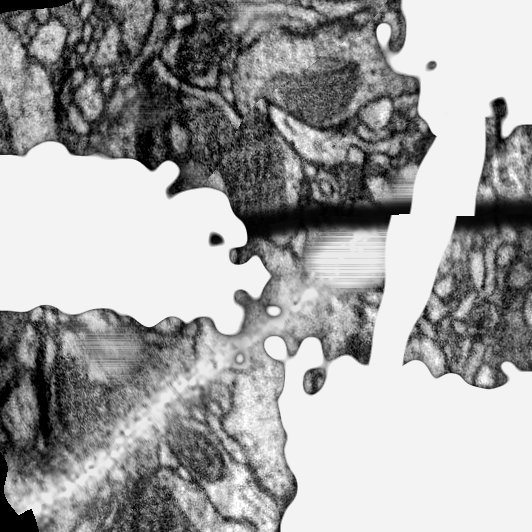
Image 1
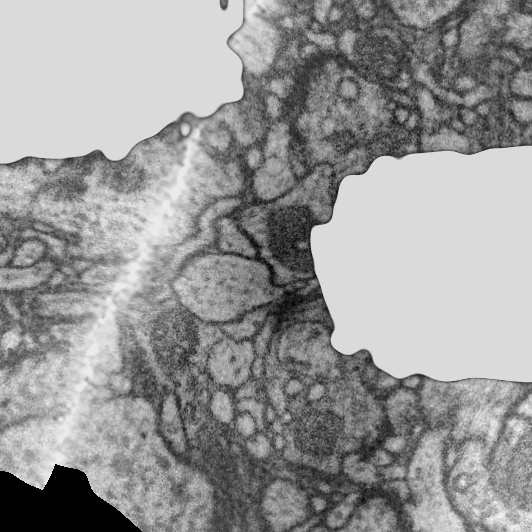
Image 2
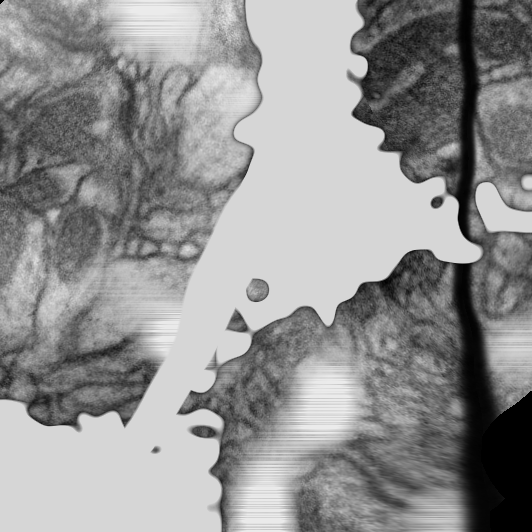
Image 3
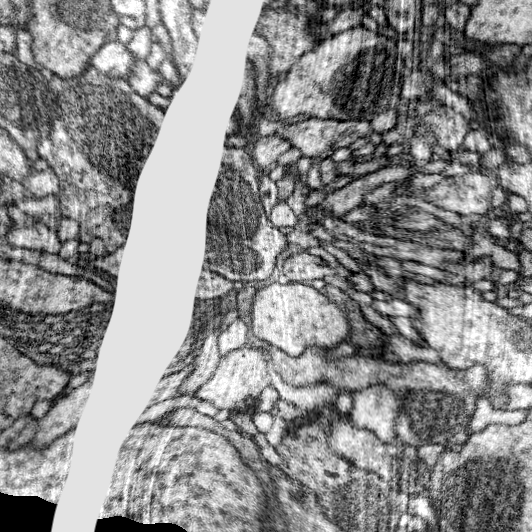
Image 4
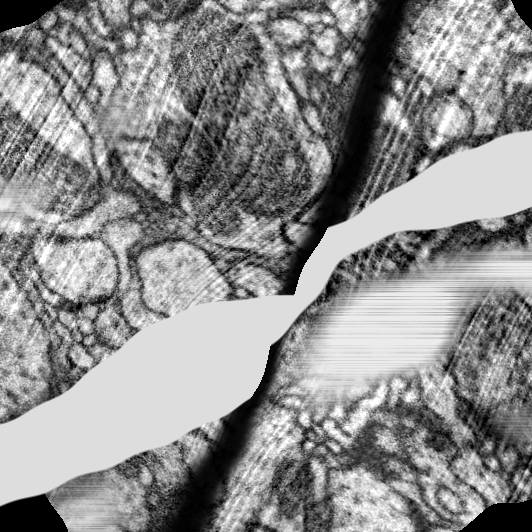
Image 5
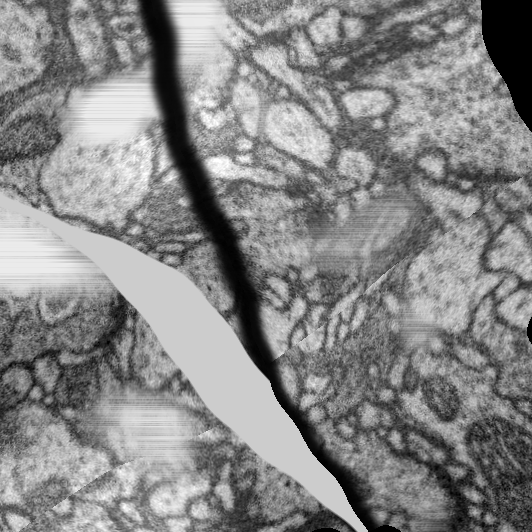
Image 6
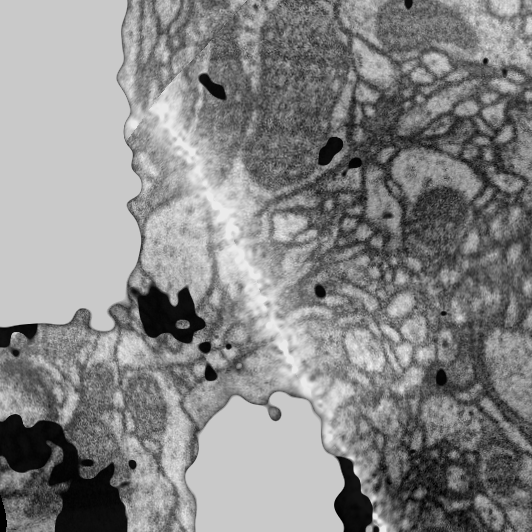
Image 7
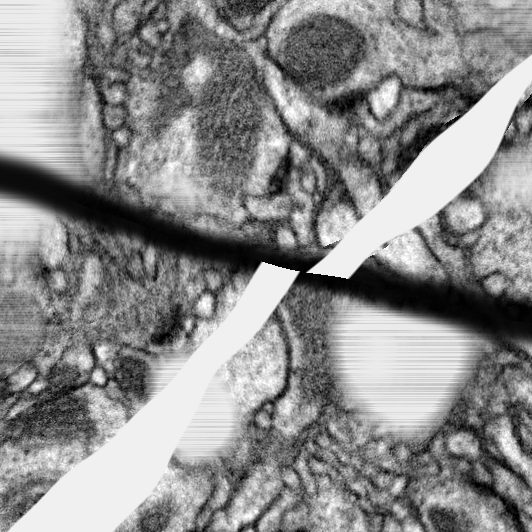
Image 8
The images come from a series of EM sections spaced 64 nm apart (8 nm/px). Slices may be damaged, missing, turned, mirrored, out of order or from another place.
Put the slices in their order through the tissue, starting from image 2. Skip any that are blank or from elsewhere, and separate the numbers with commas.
2, 6, 8, 1, 3, 7, 4, 5

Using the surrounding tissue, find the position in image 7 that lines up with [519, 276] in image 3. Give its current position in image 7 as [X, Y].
[487, 106]

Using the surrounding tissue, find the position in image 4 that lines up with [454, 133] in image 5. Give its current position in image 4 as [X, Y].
[414, 5]

